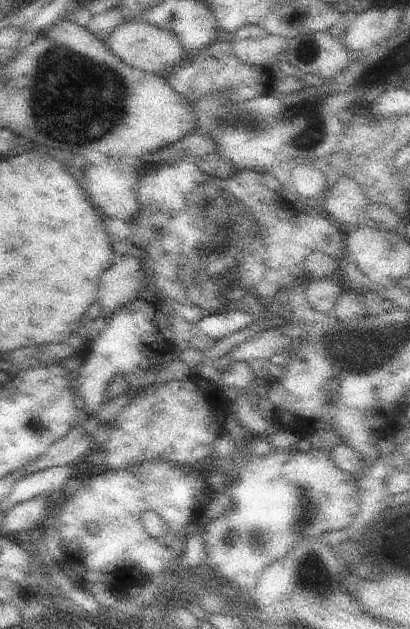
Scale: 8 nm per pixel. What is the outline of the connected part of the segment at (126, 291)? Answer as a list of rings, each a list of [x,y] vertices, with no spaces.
[[[122,256],[100,276],[98,303],[102,306],[102,317],[109,319],[124,304],[139,296],[144,285],[143,264],[134,256]]]

